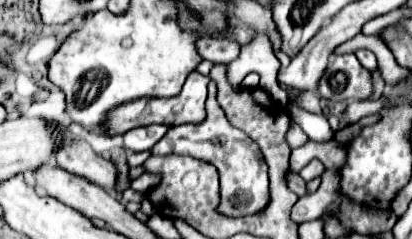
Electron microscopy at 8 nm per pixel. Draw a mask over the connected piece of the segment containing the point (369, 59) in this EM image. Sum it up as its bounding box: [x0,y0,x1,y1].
[355,49,377,71]

